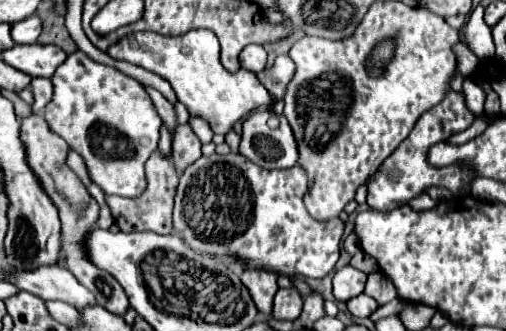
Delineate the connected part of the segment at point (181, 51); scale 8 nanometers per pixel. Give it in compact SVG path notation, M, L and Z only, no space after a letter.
M195 29L181 37L163 37L159 33L151 31L139 31L131 33L119 43L111 45L107 49L107 55L119 61L127 61L133 65L139 65L171 83L171 87L177 93L177 99L187 107L191 115L201 115L209 121L213 133L225 135L235 121L249 115L253 109L259 109L263 105L271 105L267 89L259 83L257 75L239 69L237 73L227 71L219 61L219 41L213 31L207 29Z

